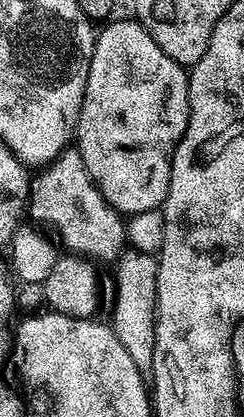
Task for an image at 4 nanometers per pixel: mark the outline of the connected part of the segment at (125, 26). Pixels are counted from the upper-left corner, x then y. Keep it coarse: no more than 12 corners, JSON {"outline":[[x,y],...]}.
{"outline":[[137,19],[95,37],[76,147],[100,194],[166,203],[187,69]]}

